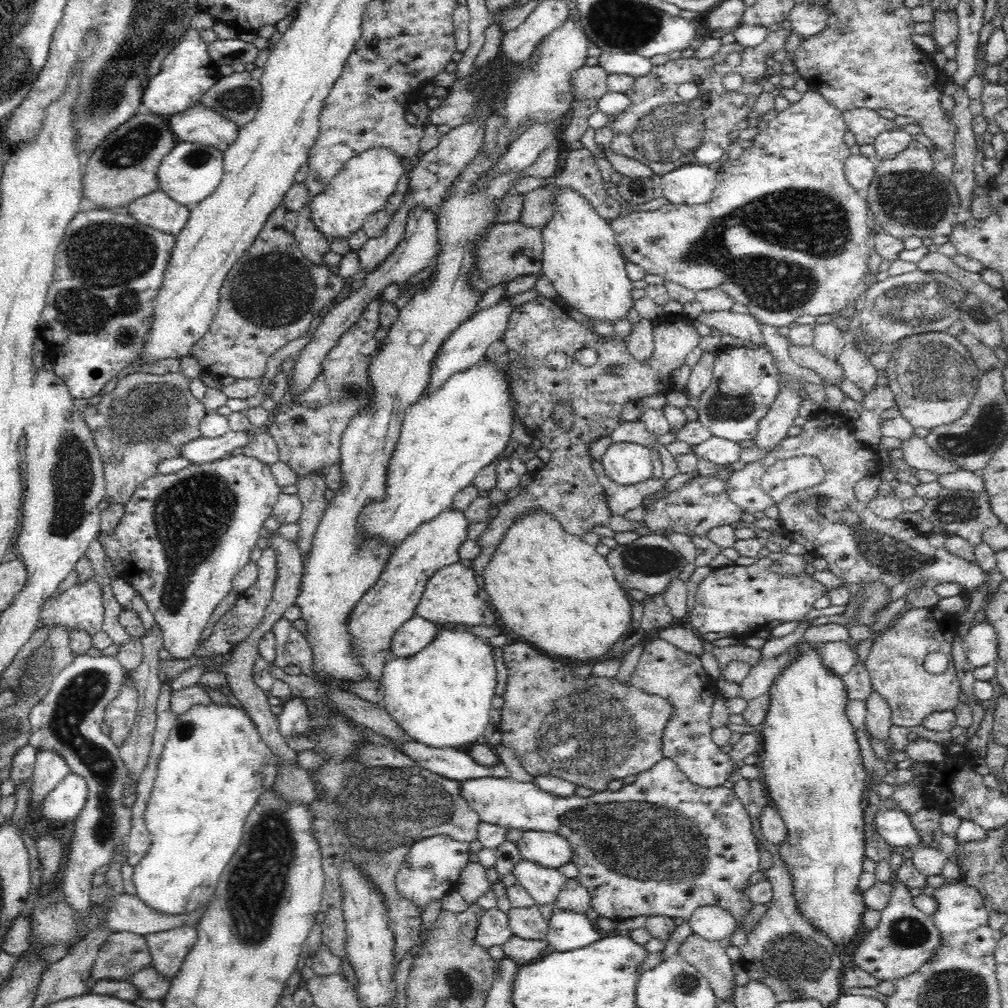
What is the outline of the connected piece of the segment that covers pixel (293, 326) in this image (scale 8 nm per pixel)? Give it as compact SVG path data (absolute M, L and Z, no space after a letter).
M282 202L280 206L277 206L265 220L264 226L259 230L257 237L253 240L252 244L243 252L243 255L231 266L228 271L227 277L222 284L220 290L219 307L217 308L215 315L213 316L211 323L208 326L208 330L191 346L189 353L198 358L198 364L202 367L204 373L213 374L217 378L222 376L232 376L232 378L262 378L266 370L266 362L268 358L274 354L277 350L280 350L282 346L286 346L288 342L296 340L296 338L302 338L306 335L312 320L314 320L316 314L320 312L325 306L328 306L332 300L334 300L343 288L344 280L336 274L330 271L330 267L327 265L314 266L298 248L296 239L289 232L284 230L283 224L285 221L285 214L288 212L287 206Z

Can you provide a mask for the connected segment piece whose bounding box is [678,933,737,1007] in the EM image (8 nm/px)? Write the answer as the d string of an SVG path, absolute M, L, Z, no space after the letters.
M694 933L687 936L681 943L678 950L678 955L684 961L698 968L698 971L709 981L711 990L717 995L717 1007L727 1000L727 997L735 997L736 984L735 974L732 972L732 962L726 954L724 946L720 945L720 941L709 941Z

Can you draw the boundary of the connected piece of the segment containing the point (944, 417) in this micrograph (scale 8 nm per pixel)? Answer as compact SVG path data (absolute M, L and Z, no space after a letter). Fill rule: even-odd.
M946 331L920 333L896 342L886 368L889 387L896 399L896 408L914 428L947 425L960 418L975 400L979 385L979 367L971 352L954 335ZM948 384L958 386L948 386ZM974 384L974 390L968 386ZM958 388L958 390L950 390Z

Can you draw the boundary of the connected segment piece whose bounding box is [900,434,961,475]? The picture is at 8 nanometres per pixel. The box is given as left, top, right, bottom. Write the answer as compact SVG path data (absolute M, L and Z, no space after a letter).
M912 434L908 440L901 442L900 445L904 454L903 458L909 466L916 468L916 470L930 470L938 475L961 470L960 466L942 458L924 438L915 434Z

